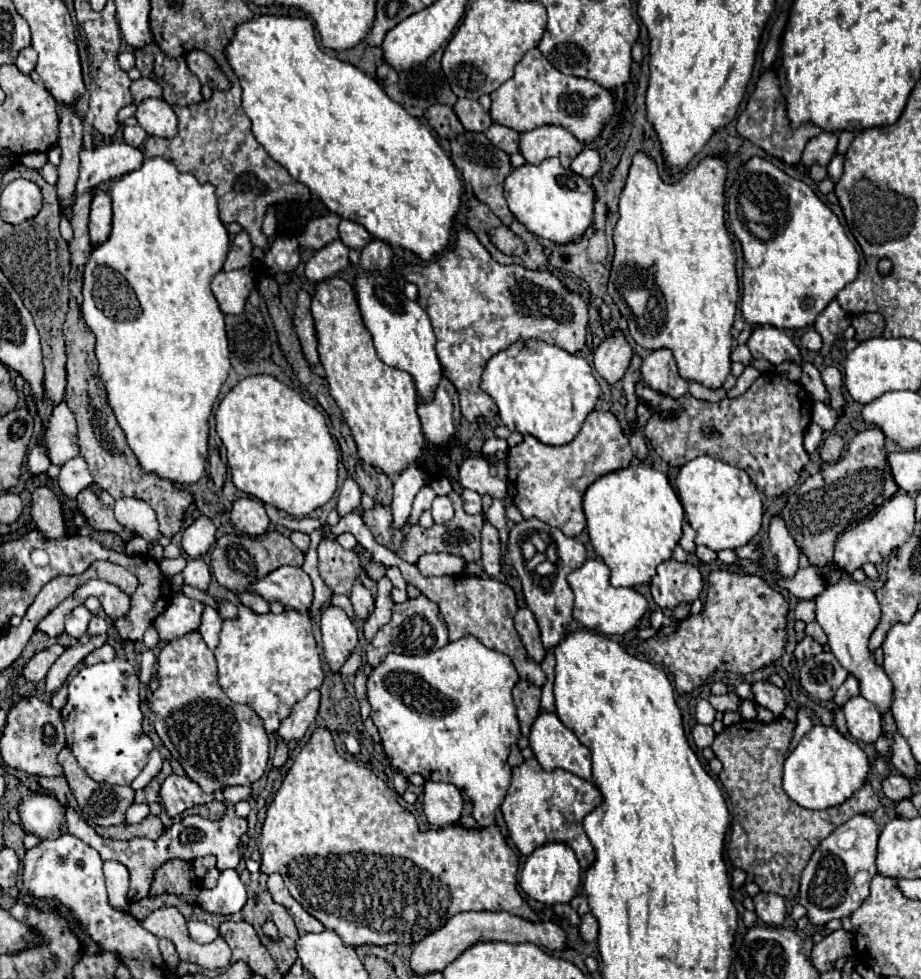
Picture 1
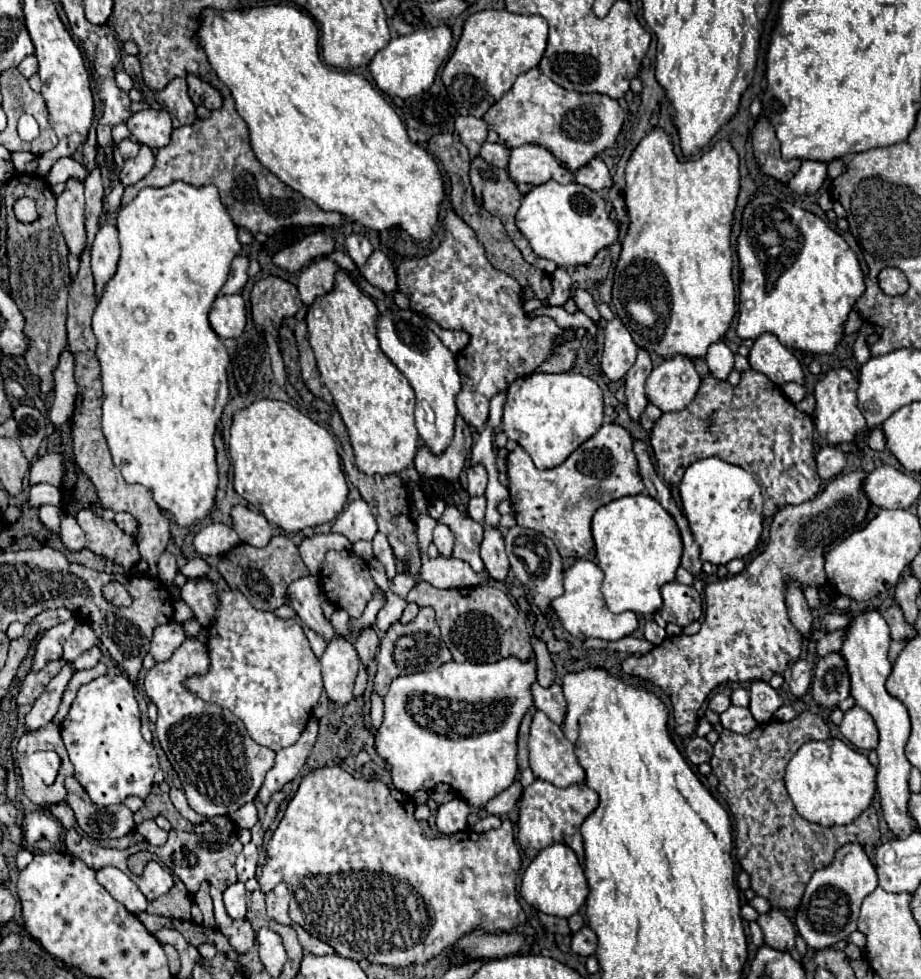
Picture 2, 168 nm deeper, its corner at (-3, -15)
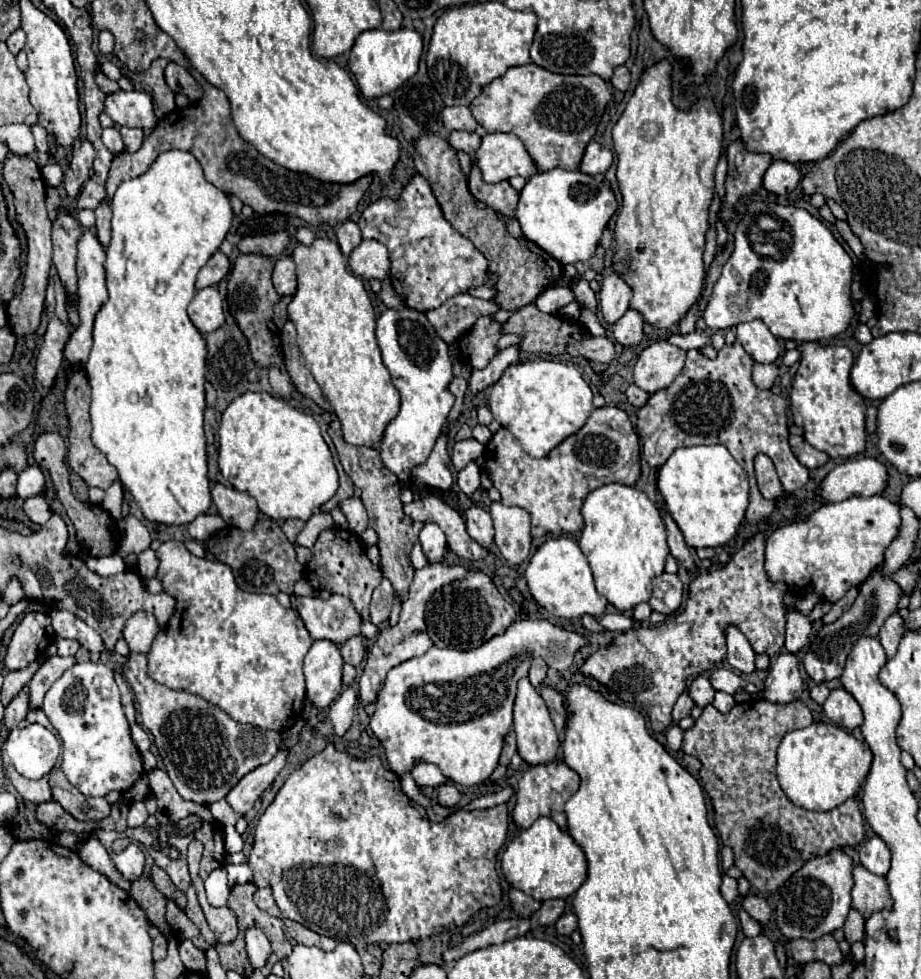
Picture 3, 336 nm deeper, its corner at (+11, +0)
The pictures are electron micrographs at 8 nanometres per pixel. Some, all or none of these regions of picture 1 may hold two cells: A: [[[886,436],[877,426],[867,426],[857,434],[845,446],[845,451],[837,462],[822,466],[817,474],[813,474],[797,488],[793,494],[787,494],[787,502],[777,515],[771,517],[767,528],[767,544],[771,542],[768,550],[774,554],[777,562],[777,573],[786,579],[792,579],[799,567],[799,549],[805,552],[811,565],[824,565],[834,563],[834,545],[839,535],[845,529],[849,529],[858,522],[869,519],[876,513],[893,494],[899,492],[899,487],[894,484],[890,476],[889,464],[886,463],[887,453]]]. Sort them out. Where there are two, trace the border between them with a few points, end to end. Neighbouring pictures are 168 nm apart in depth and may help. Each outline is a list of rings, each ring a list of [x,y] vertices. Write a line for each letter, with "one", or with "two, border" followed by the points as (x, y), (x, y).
A: two, border (777, 515), (784, 522), (788, 534), (799, 548)

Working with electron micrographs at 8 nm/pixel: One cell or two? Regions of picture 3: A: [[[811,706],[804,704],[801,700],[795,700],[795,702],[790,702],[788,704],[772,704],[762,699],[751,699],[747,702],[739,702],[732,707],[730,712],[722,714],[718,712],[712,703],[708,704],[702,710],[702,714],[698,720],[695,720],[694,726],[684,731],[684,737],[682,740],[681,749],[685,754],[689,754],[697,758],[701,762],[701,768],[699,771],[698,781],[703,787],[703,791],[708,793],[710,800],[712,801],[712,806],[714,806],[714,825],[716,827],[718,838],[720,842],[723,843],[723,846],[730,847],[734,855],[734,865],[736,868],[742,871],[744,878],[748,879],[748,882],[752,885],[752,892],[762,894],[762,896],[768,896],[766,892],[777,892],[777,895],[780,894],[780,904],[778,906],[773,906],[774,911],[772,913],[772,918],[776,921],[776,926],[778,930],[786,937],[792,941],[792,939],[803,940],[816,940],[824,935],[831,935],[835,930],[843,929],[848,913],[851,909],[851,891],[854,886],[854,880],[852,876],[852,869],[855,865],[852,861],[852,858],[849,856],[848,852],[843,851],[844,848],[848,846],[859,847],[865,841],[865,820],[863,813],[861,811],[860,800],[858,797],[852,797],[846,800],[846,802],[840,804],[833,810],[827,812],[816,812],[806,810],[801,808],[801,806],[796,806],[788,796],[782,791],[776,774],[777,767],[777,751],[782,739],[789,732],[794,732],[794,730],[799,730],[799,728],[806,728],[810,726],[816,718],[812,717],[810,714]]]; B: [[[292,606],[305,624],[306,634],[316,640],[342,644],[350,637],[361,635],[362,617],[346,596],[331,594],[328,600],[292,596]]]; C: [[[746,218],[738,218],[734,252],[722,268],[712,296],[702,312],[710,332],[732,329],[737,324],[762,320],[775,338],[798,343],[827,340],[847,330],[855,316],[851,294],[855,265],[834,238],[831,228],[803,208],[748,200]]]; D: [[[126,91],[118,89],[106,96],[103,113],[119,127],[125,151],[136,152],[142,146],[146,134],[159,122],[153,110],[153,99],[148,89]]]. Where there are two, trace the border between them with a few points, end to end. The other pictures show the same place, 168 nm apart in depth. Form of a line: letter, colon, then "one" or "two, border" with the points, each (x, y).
A: two, border (842, 849), (836, 847), (823, 855), (807, 860), (777, 892)
B: one
C: one
D: two, border (119, 127), (121, 125), (140, 127), (146, 133)

